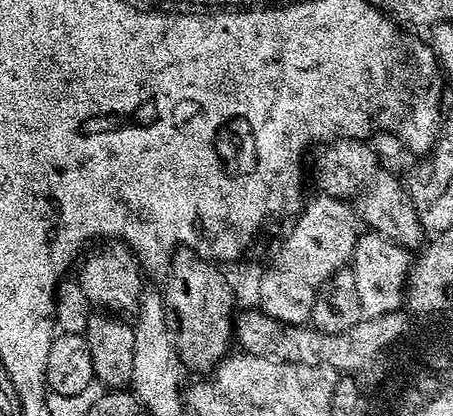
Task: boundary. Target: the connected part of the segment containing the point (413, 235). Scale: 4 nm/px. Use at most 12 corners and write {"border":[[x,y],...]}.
{"border":[[357,138],[325,143],[317,189],[356,201],[373,233],[415,248],[409,189]]}

